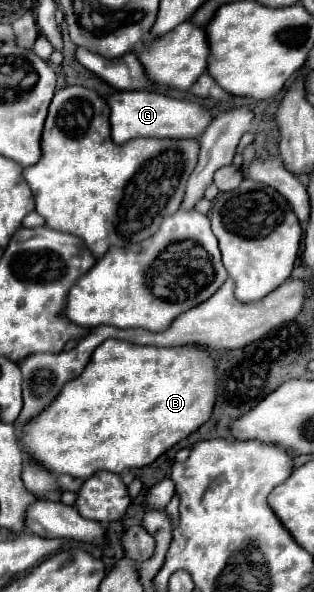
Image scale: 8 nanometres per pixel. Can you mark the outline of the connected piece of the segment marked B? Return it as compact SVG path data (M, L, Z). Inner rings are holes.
M108 339L94 351L82 375L66 383L38 419L30 419L26 427L18 427L18 443L52 475L66 473L88 479L102 469L118 475L124 469L150 465L172 445L204 425L212 413L214 399L216 371L210 353L196 347L138 347L128 341Z

